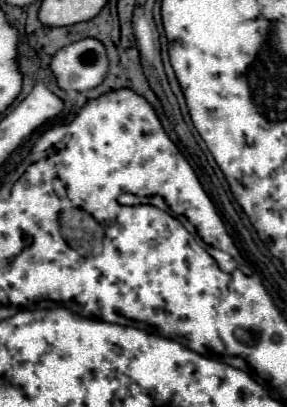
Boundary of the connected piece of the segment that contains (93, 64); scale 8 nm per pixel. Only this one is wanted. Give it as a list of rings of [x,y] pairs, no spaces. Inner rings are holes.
[[[81,39],[61,47],[51,57],[49,67],[61,89],[89,91],[103,81],[109,61],[101,41]]]

